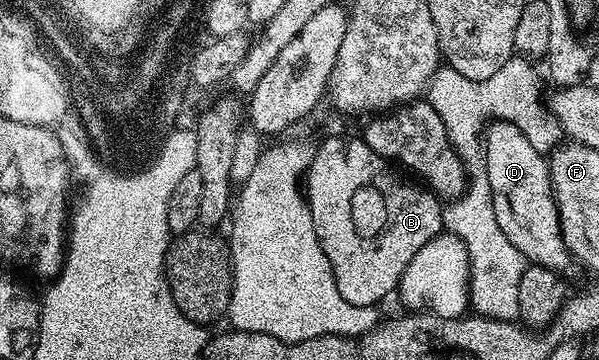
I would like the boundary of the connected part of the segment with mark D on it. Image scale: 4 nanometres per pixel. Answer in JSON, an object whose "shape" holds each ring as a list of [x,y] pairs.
{"shape":[[[494,120],[484,130],[484,157],[492,208],[496,212],[496,224],[500,224],[500,232],[504,232],[504,236],[508,236],[508,240],[520,248],[527,263],[565,271],[572,257],[562,239],[547,155],[532,148],[528,136],[524,136],[516,124]]]}

